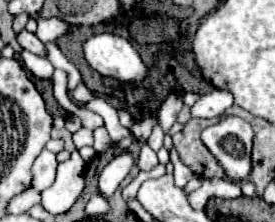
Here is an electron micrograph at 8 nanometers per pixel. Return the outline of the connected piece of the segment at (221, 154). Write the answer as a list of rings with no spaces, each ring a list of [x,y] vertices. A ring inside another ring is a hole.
[[[225,117],[219,125],[213,125],[201,133],[205,147],[213,153],[217,163],[225,171],[225,179],[235,183],[245,183],[251,175],[251,145],[253,145],[253,129],[247,121],[239,117]]]

